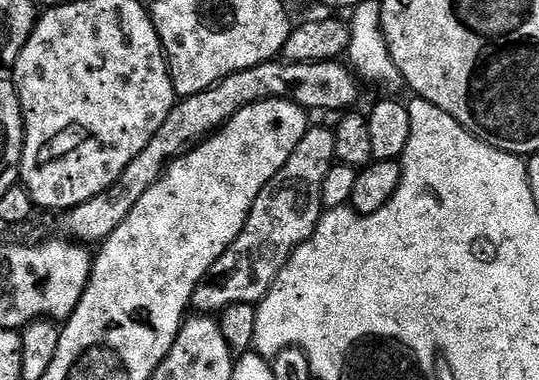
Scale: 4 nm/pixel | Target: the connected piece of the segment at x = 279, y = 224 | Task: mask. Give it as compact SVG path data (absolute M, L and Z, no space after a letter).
M310 126L286 161L285 167L261 189L261 194L254 200L242 230L247 233L245 229L251 229L251 221L259 217L259 221L263 221L263 249L267 249L269 257L288 260L292 251L311 237L321 216L320 188L335 161L332 138L330 130Z

